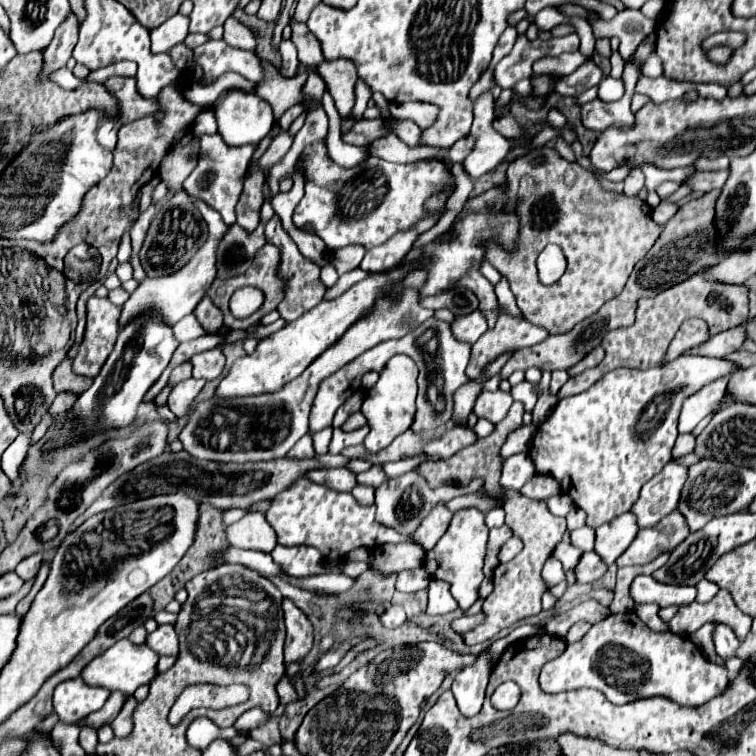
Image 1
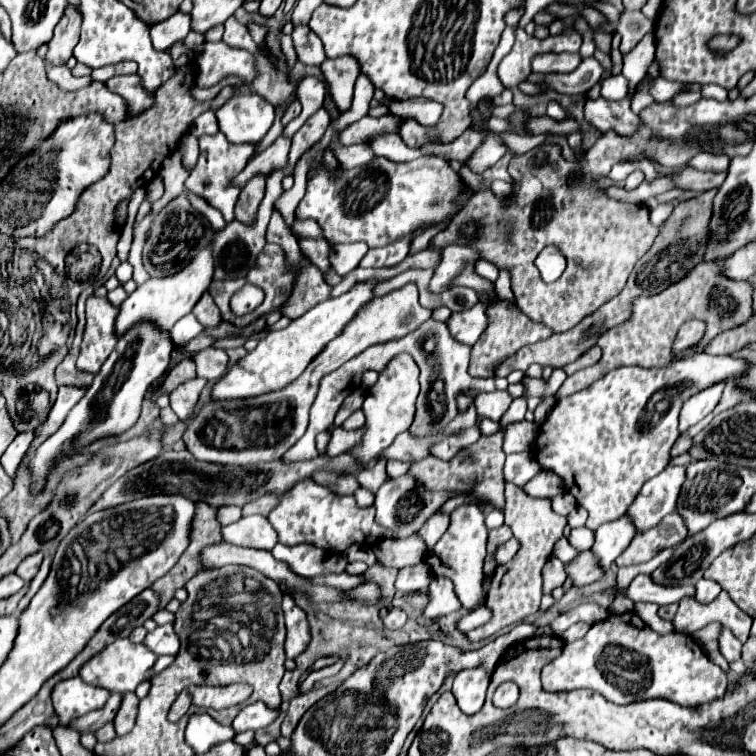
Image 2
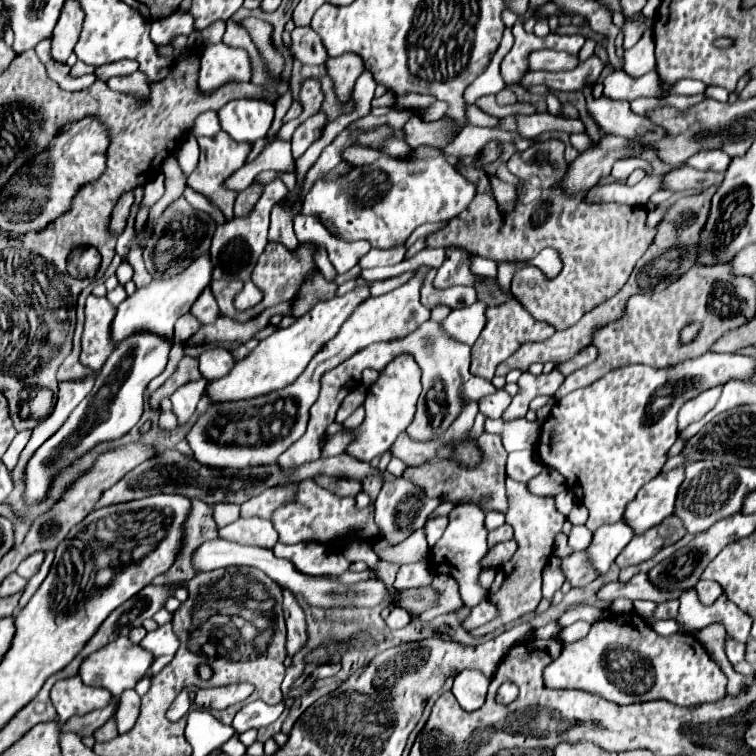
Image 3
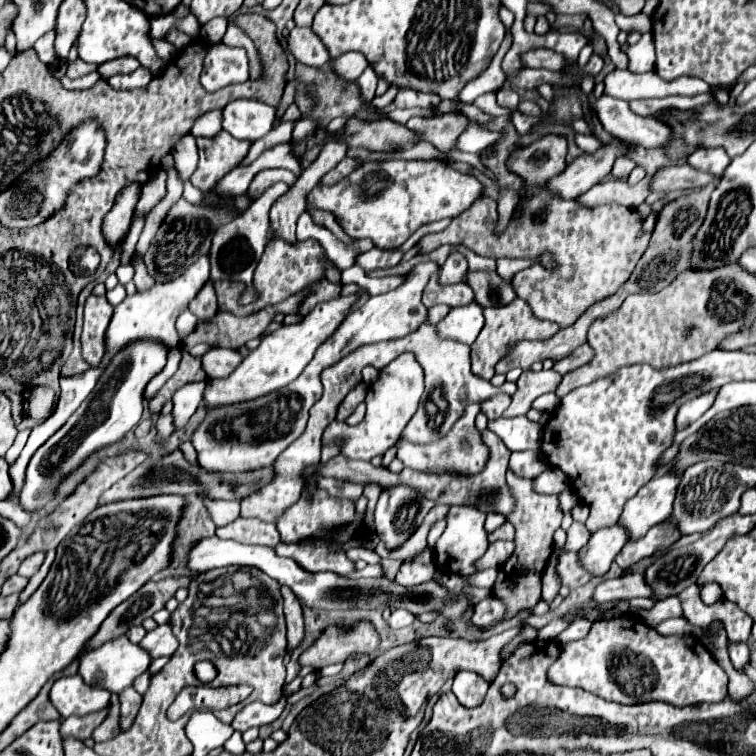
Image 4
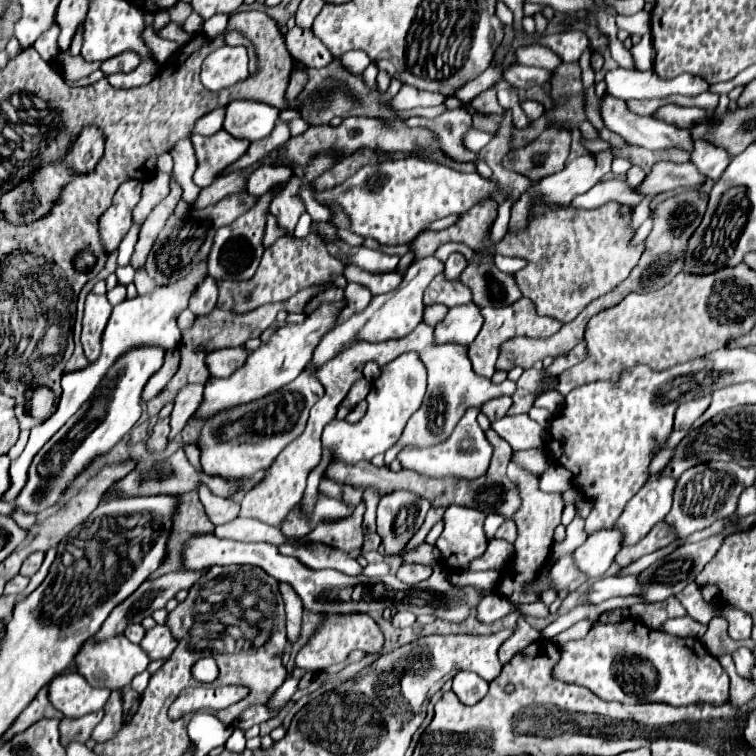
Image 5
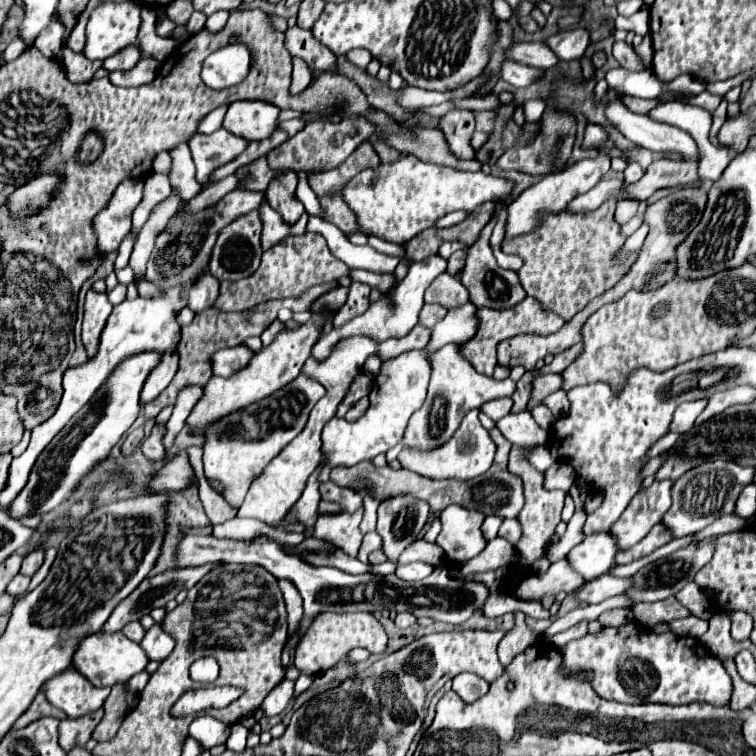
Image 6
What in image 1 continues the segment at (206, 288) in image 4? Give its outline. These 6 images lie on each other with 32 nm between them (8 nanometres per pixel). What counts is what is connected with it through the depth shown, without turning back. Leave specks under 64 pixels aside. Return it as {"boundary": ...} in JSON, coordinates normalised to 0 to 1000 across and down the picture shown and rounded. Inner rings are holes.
{"boundary":[[[270,392],[262,405],[257,407],[257,418],[262,421],[262,426],[270,431],[272,439],[286,439],[288,434],[294,434],[294,413],[288,413],[288,407],[283,405],[283,399],[278,397],[278,392]]]}

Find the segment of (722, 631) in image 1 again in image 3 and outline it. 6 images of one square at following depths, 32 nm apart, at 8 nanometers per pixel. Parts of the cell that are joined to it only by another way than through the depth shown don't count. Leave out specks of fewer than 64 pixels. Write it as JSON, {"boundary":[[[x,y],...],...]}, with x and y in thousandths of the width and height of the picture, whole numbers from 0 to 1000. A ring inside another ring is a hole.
{"boundary":[[[963,844],[963,847],[960,847],[960,865],[963,865],[963,873],[966,873],[968,878],[981,876],[981,873],[987,870],[987,852]]]}

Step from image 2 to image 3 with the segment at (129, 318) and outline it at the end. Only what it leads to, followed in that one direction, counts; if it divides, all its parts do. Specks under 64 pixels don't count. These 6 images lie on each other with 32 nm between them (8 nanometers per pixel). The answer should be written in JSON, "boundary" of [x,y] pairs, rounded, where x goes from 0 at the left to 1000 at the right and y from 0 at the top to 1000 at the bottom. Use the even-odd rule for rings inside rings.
{"boundary":[[[267,336],[238,365],[230,365],[225,370],[201,370],[198,378],[190,378],[190,381],[180,384],[175,392],[169,392],[153,407],[153,418],[148,423],[146,450],[151,452],[151,458],[156,458],[159,452],[164,452],[167,447],[172,447],[177,442],[204,442],[204,444],[212,444],[212,447],[222,450],[225,455],[230,455],[230,426],[235,423],[235,418],[241,418],[243,413],[251,410],[251,402],[278,376],[278,362],[280,362],[278,339]]]}

